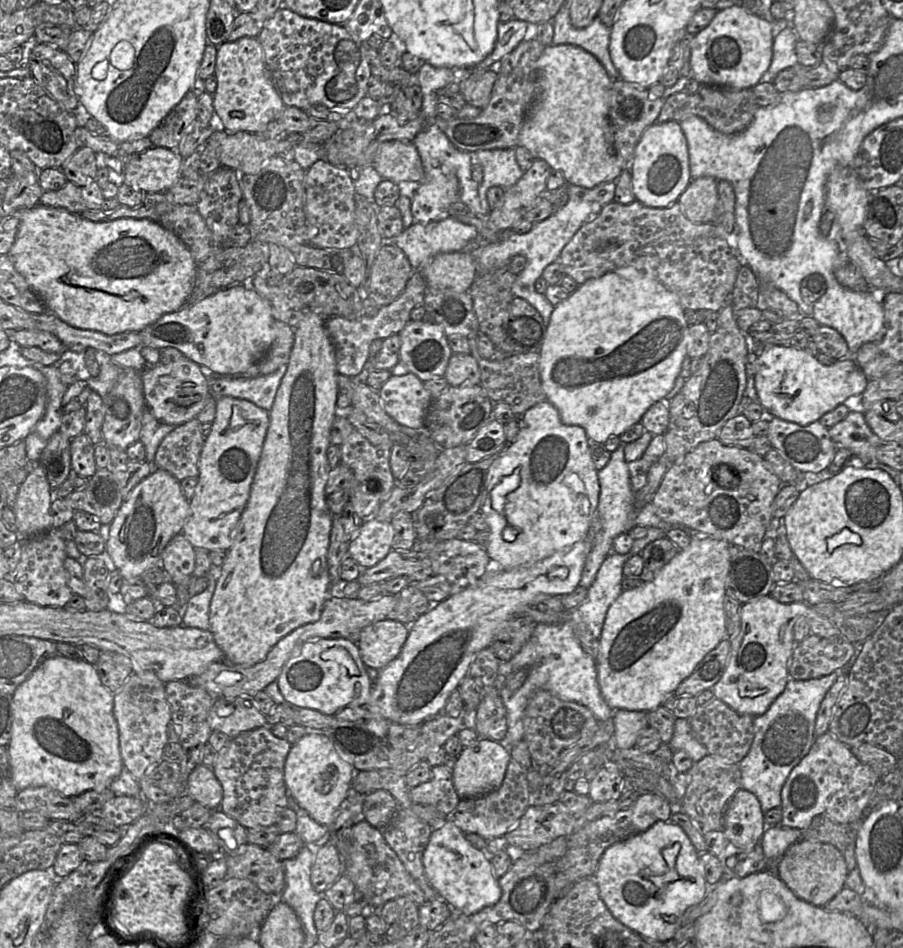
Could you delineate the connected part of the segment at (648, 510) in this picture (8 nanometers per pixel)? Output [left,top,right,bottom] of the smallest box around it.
[579,443,666,589]

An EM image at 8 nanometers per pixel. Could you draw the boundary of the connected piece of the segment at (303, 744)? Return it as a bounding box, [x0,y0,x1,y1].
[284,733,355,827]

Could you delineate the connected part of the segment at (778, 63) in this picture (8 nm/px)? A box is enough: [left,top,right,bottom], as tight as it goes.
[760,28,799,83]

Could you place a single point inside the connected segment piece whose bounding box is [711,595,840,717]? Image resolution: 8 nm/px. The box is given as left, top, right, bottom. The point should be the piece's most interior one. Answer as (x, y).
(757, 672)

